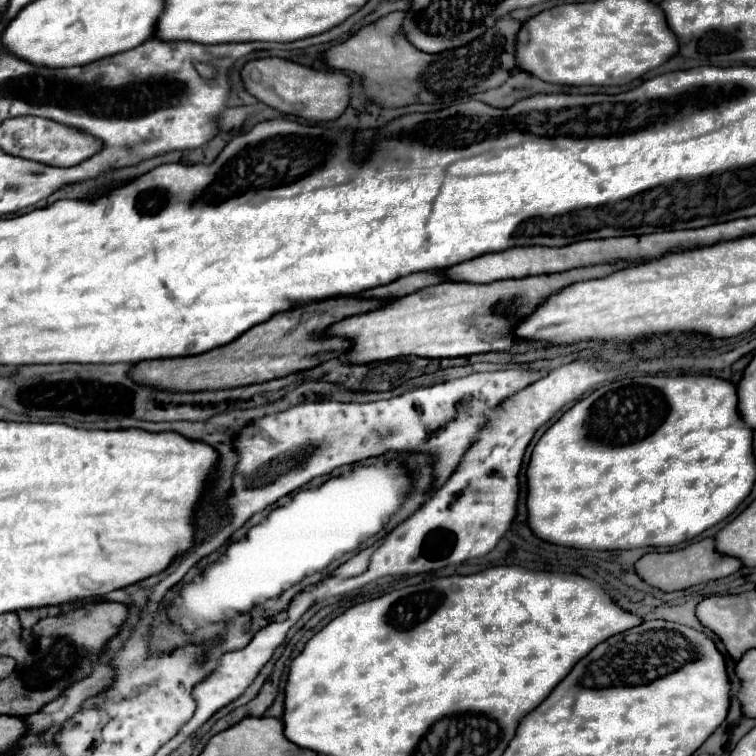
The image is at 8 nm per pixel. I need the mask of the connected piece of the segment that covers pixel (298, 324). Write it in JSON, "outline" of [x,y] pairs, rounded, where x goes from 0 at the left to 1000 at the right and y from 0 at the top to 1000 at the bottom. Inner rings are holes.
{"outline":[[[447,393],[421,401],[407,401],[394,409],[368,414],[362,422],[339,430],[317,443],[312,451],[254,472],[228,472],[212,478],[190,478],[177,483],[175,496],[183,507],[225,515],[225,517],[270,517],[270,515],[307,515],[333,507],[368,501],[392,491],[413,488],[437,475],[452,475],[466,459],[455,446],[431,446],[431,435],[458,419],[487,414],[505,406],[508,398],[489,393]]]}

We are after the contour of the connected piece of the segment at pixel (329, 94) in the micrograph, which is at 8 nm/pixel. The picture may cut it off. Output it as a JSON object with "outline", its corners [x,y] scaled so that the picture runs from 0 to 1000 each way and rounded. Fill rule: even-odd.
{"outline":[[[336,78],[320,91],[320,107],[341,134],[362,142],[370,149],[410,157],[410,160],[439,160],[447,157],[463,136],[466,104],[450,94],[423,94],[378,78]]]}

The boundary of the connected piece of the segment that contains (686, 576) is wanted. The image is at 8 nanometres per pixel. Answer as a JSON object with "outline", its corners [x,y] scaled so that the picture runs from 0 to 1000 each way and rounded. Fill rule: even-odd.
{"outline":[[[934,710],[929,716],[913,718],[902,726],[894,729],[881,729],[881,731],[854,731],[852,737],[847,737],[841,742],[841,755],[844,761],[862,776],[870,776],[876,782],[897,782],[897,779],[907,779],[923,771],[934,771],[942,766],[952,766],[952,763],[963,763],[968,758],[974,758],[981,750],[981,742],[976,737],[966,737],[966,734],[955,734],[947,729],[947,716],[944,710]]]}

